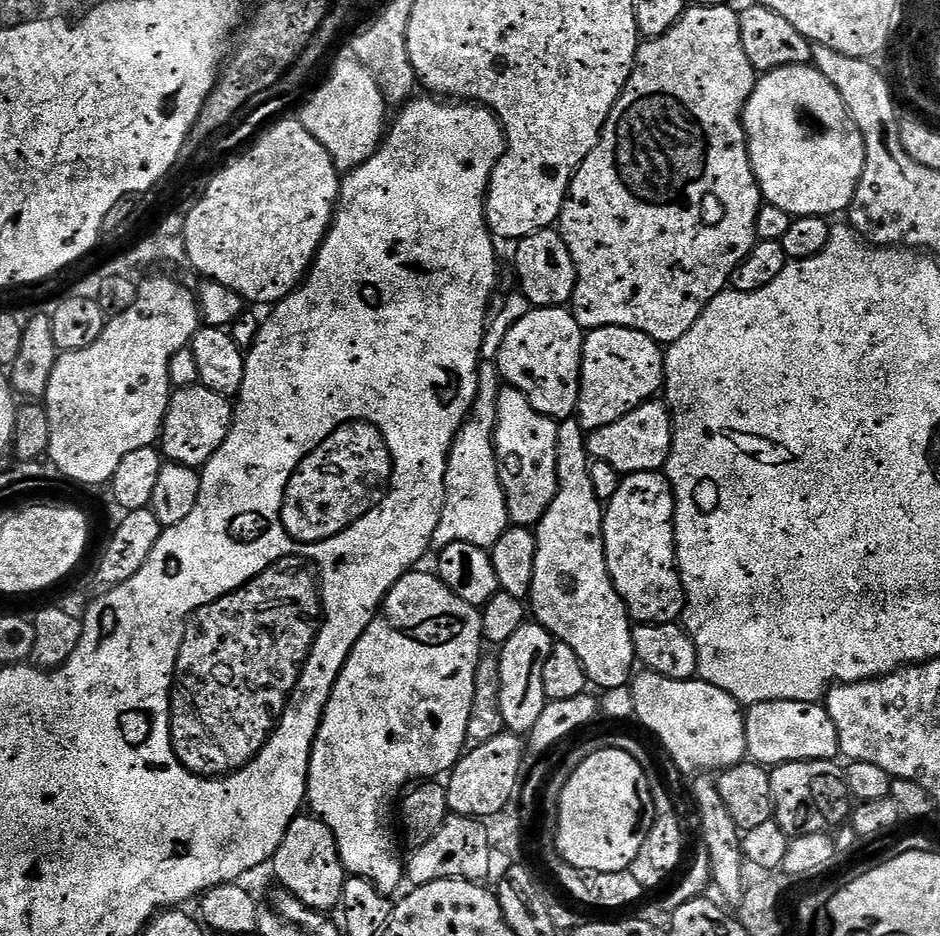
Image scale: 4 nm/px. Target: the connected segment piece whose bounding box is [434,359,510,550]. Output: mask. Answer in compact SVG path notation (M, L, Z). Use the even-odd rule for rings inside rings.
M495 360L480 361L476 401L468 419L460 427L452 453L448 455L448 478L444 486L444 510L434 541L437 549L454 542L470 542L479 548L492 549L510 527L500 466L496 459L496 419L498 394L502 387L500 367Z

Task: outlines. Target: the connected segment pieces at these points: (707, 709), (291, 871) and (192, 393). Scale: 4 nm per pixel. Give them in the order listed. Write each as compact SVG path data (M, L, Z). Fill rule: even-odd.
M647 670L637 671L631 677L630 687L636 707L635 719L641 720L660 739L660 744L668 751L669 758L682 771L698 774L701 773L698 771L704 770L706 772L703 773L712 774L717 770L733 768L736 764L745 763L748 756L746 726L744 725L746 712L733 696L726 694L726 690L718 690L718 686L713 684L700 686L704 688L688 688L692 686L682 686L679 680L666 678L662 674Z
M301 814L292 819L270 864L276 867L276 876L284 883L281 884L283 889L294 893L315 912L328 914L333 911L332 907L339 905L346 879L344 862L334 834L315 815Z
M197 386L194 388L177 388L168 399L168 409L164 419L162 433L162 451L171 463L184 464L188 468L203 469L204 465L216 455L216 451L227 442L232 433L234 408L229 397L219 396L214 390Z

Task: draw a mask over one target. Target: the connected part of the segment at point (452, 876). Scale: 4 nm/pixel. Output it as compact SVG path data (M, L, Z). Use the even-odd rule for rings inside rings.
M450 814L426 844L410 852L411 856L409 854L405 861L405 877L413 887L442 880L484 882L488 880L492 852L485 821L477 817Z

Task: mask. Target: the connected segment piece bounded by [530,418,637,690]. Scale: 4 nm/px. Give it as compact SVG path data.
M569 418L560 424L558 432L558 486L554 502L550 504L544 517L540 523L535 525L534 535L536 537L536 558L534 560L534 582L532 583L532 594L530 597L530 612L534 615L535 623L541 624L547 632L552 633L553 637L559 643L568 644L570 650L574 650L574 654L578 654L578 658L582 662L582 666L586 670L589 681L593 685L597 684L600 690L610 688L623 688L629 683L630 677L633 675L634 667L637 663L636 651L634 650L634 638L632 637L632 629L634 621L628 614L628 608L624 604L624 599L618 594L618 590L614 586L614 582L608 573L606 566L606 554L604 553L604 510L605 505L598 498L598 494L594 494L594 482L590 482L590 457L588 454L588 437L586 430L580 425L579 419Z

